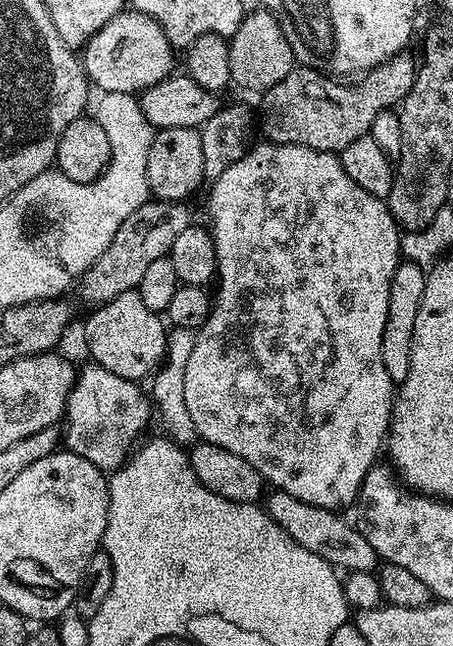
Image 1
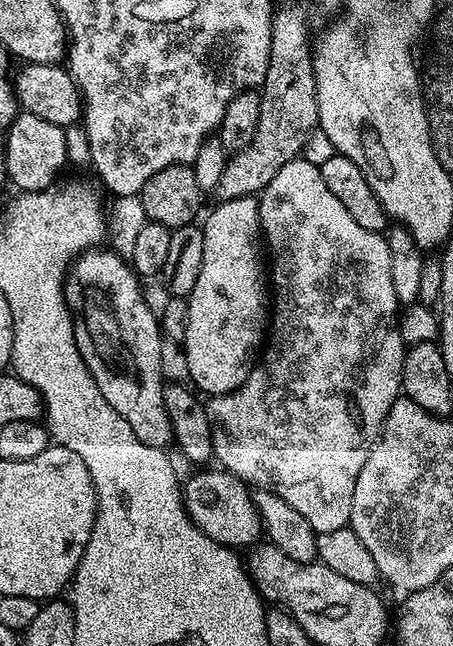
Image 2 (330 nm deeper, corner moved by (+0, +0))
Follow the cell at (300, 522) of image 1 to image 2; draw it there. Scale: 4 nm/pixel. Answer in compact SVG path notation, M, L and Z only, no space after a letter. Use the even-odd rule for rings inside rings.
M208 470L197 471L200 472L197 476L190 477L188 481L185 479L182 484L184 511L189 520L219 544L227 544L237 550L255 545L261 539L262 529L260 515L252 503L249 485L239 480L232 472L204 471Z

